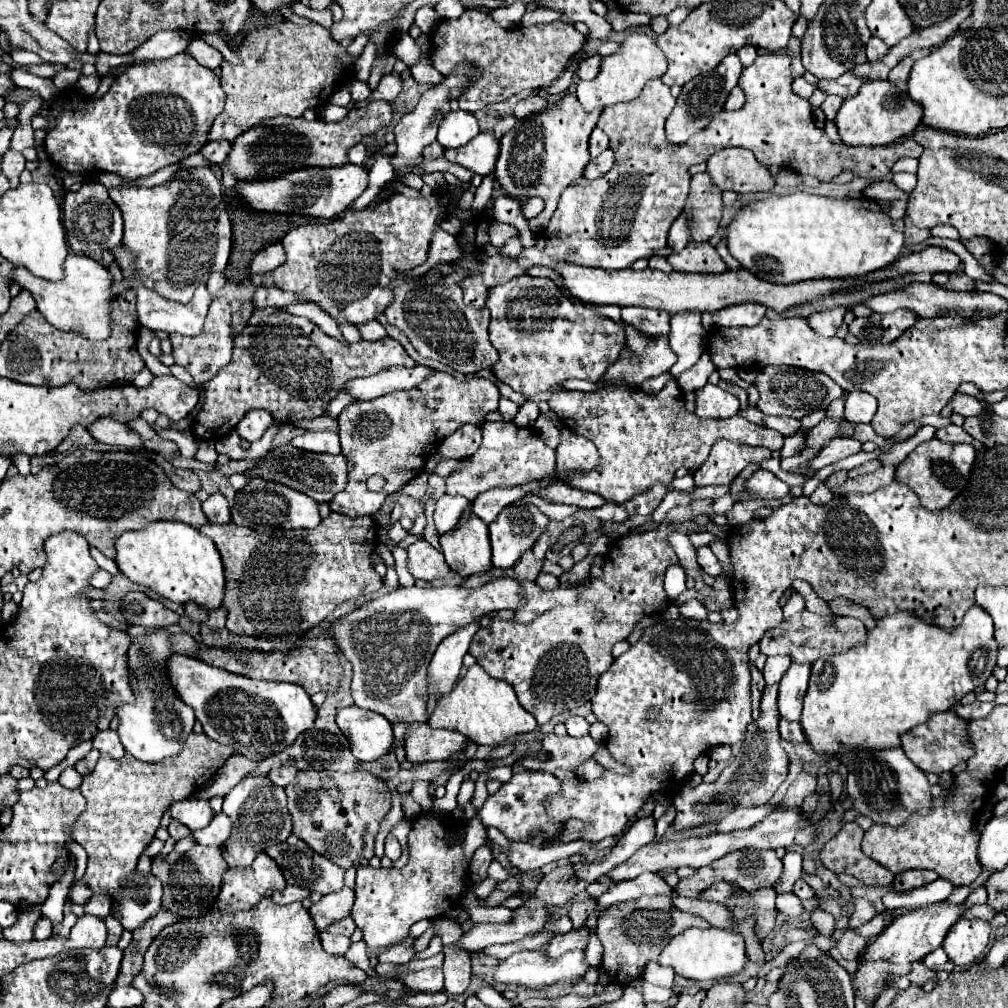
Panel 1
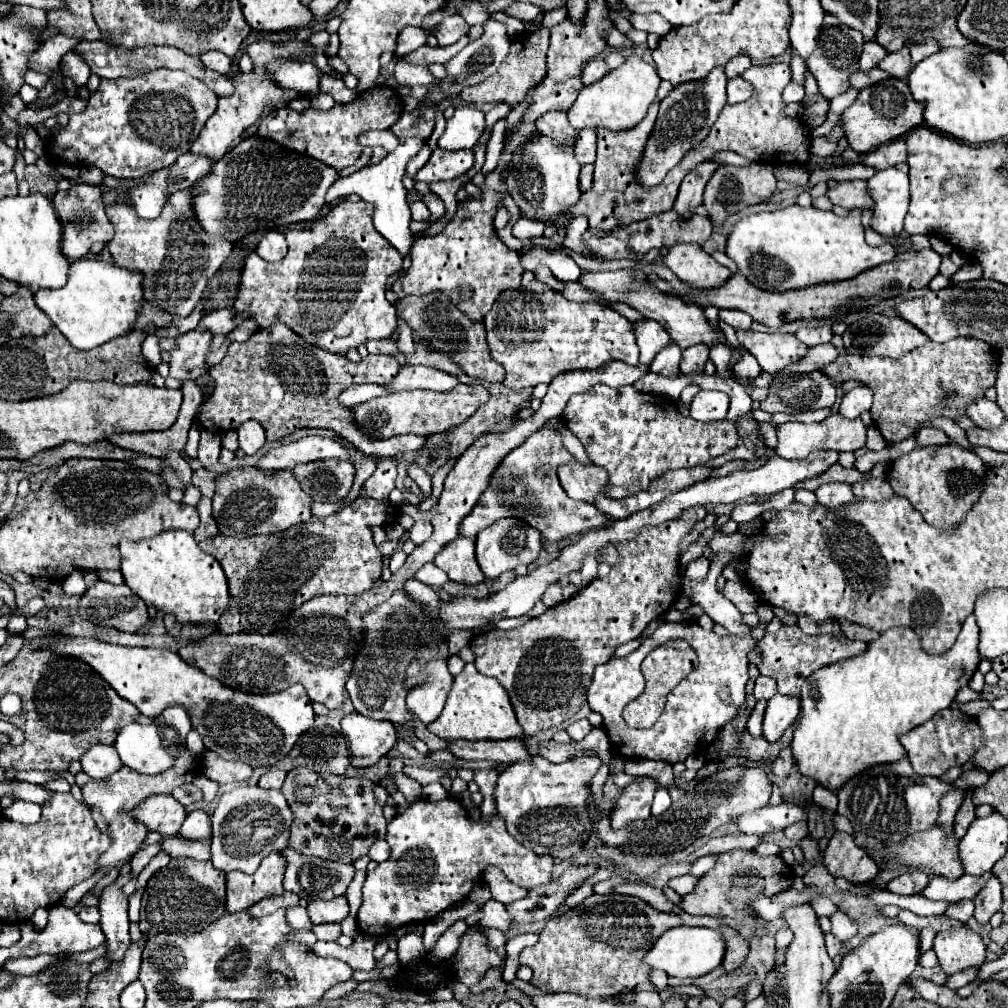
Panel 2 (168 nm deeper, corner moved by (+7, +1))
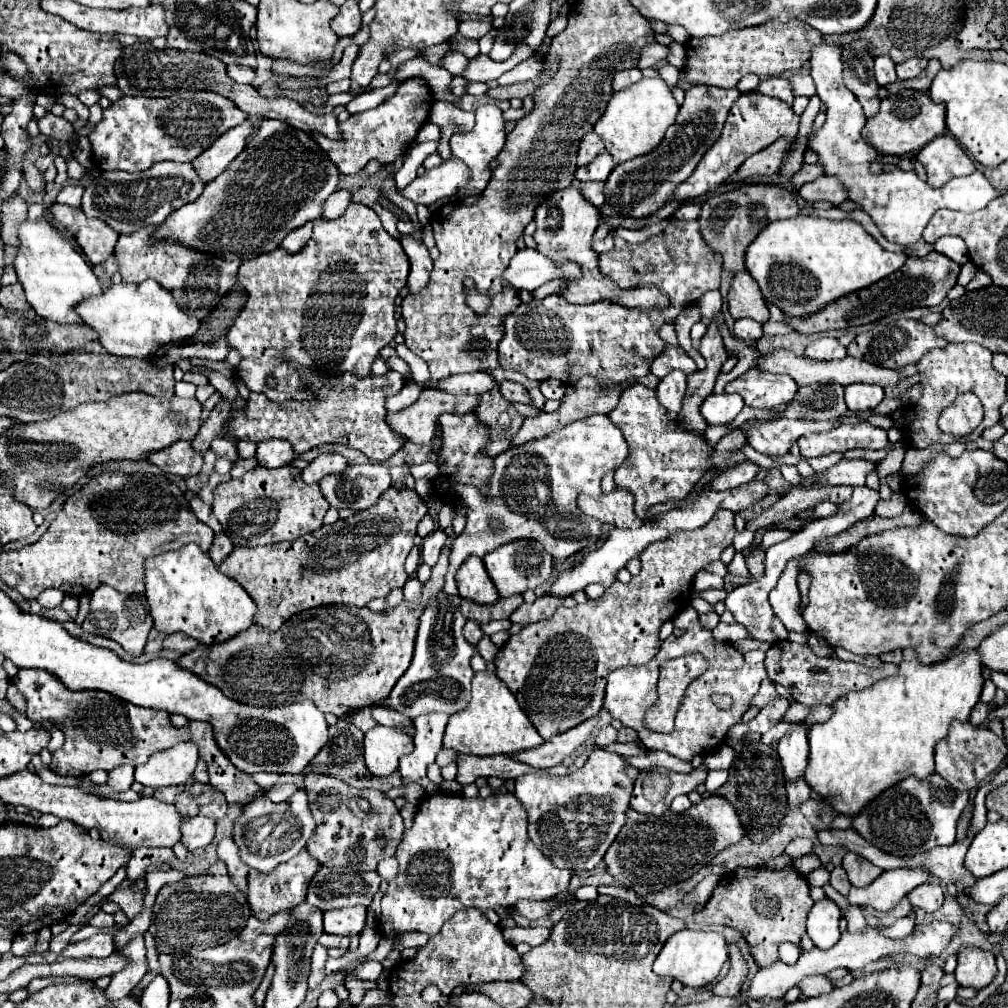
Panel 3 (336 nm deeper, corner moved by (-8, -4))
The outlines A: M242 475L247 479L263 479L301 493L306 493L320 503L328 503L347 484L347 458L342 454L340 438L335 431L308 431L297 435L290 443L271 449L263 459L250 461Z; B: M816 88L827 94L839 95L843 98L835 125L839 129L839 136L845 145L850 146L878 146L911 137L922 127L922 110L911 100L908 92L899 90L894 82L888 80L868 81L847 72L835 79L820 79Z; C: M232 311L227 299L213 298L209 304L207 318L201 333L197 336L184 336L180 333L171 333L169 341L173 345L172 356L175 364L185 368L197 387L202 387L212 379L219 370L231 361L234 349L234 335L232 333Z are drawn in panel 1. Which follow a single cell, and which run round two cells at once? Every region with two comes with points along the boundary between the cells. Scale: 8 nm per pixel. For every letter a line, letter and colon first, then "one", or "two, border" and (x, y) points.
A: two, border (289, 443), (298, 448), (314, 452), (341, 454)
B: two, border (866, 80), (857, 92), (844, 100)
C: one

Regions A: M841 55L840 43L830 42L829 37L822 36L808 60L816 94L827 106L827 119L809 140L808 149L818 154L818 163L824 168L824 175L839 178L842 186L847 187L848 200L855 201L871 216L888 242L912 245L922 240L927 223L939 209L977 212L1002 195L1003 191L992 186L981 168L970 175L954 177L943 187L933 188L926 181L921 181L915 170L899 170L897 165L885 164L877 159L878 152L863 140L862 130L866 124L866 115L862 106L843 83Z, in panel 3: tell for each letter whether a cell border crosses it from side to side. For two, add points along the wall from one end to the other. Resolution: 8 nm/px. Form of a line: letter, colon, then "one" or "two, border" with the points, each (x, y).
A: one

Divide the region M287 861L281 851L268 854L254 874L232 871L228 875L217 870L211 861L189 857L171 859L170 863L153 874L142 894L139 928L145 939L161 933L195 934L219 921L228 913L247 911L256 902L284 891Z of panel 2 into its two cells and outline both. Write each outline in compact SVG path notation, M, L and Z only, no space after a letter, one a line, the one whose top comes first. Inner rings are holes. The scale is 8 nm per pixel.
M281 851L268 854L254 874L232 871L226 876L226 907L229 913L247 911L256 902L284 891L287 861Z
M189 857L171 859L170 863L153 874L142 894L139 928L145 939L161 933L195 934L219 921L229 911L226 907L226 876L211 861Z

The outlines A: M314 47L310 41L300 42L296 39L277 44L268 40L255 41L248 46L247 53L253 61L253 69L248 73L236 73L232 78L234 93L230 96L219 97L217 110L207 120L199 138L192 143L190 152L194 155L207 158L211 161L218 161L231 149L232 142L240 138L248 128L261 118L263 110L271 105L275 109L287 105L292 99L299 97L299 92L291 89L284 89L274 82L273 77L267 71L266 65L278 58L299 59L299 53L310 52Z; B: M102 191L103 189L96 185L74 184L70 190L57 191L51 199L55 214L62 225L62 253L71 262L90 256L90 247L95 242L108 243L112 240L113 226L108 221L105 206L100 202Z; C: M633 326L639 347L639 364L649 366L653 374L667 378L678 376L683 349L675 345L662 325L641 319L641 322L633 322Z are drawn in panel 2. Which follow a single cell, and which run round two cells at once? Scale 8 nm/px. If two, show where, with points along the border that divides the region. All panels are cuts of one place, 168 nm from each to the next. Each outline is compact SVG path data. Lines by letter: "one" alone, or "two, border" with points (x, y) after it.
A: one
B: one
C: two, border (672, 340), (669, 345), (664, 347), (652, 359), (649, 366)

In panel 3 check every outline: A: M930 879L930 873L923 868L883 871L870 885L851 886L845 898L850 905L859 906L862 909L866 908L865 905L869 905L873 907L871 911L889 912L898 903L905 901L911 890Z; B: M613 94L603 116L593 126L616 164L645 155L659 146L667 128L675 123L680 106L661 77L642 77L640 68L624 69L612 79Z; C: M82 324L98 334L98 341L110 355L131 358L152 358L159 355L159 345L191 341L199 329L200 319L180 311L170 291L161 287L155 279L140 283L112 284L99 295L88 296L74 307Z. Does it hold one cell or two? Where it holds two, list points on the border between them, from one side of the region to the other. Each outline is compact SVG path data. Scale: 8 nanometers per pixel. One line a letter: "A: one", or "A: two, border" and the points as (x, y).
A: one
B: two, border (642, 77), (633, 84), (613, 92)
C: one

